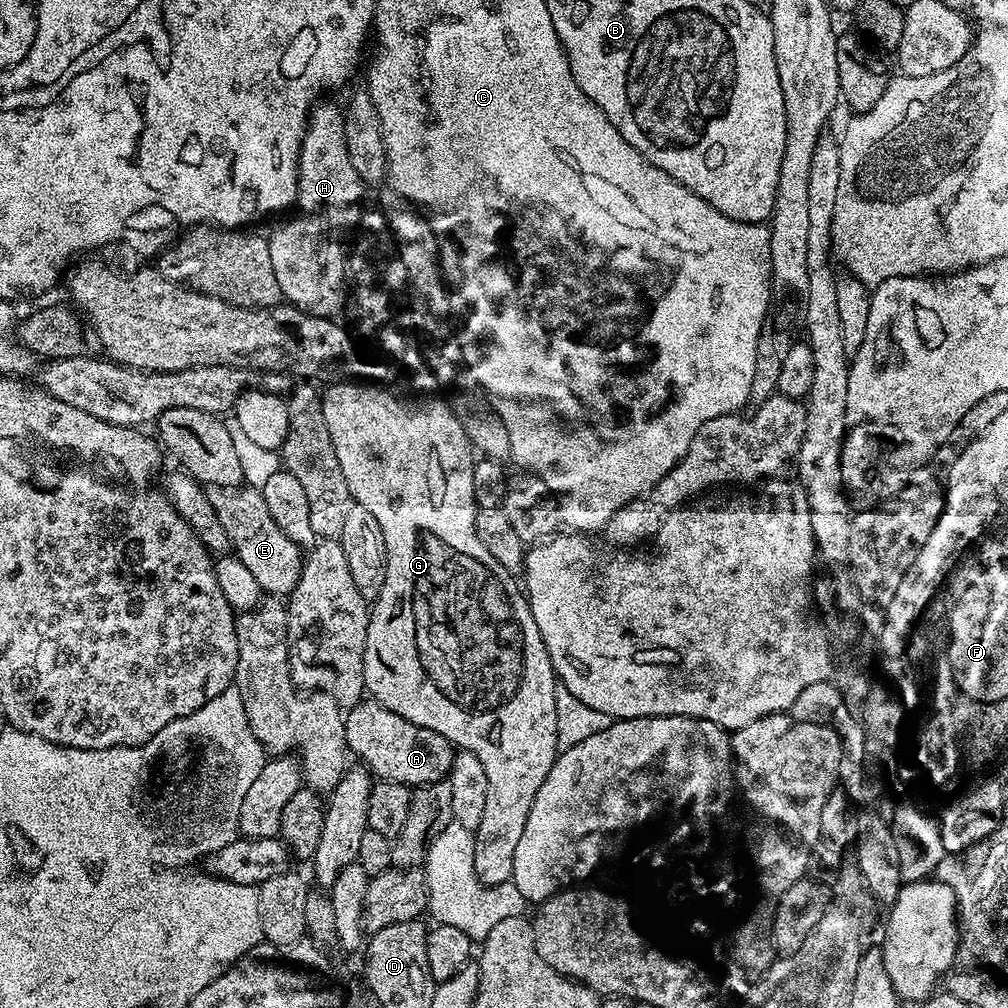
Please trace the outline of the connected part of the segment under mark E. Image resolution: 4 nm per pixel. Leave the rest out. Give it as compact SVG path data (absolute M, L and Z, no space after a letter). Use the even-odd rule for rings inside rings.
M247 486L208 488L206 493L210 506L213 507L213 512L226 534L231 551L235 558L242 562L242 566L246 566L246 570L250 570L250 574L254 574L261 593L272 598L287 597L296 589L296 583L300 577L300 568L304 565L304 556L300 545L290 542L286 538L286 534L282 534L282 530L278 530L278 522L274 522L274 518L270 518L270 510L266 506L263 495L257 489Z

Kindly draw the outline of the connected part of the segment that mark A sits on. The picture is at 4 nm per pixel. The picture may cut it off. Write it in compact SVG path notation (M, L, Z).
M365 698L350 709L347 709L344 718L344 729L346 730L346 746L353 757L357 756L359 763L372 773L376 780L389 780L409 786L422 784L433 784L439 780L448 778L448 771L452 769L452 763L456 757L454 745L451 740L442 738L434 730L426 730L398 714L394 710L384 708L371 698Z

